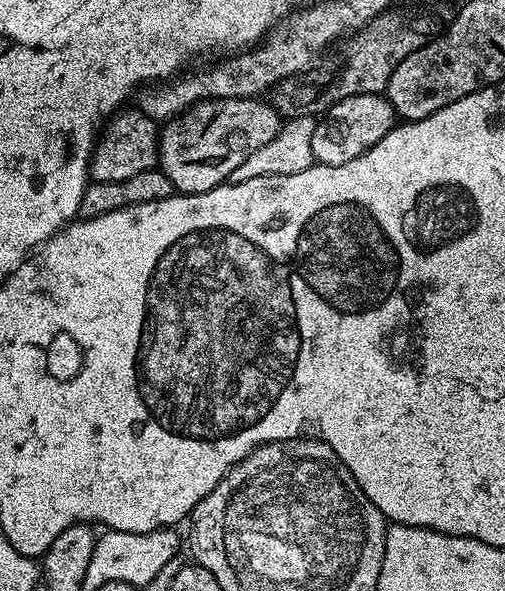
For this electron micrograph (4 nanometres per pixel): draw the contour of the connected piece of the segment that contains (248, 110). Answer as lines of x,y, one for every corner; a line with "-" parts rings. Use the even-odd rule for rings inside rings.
204,99
160,128
159,170
182,195
198,195
220,187
255,149
279,133
283,117
272,102
252,99
-
265,102
265,103
264,103

